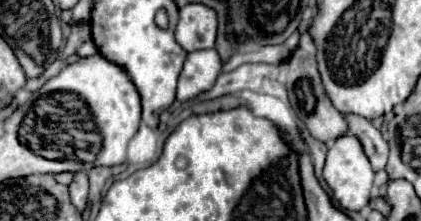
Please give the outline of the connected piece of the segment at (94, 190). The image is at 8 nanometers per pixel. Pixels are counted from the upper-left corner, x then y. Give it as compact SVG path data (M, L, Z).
M119 165L119 167L95 167L89 171L89 201L95 203L101 199L101 191L105 187L105 181L113 175L119 175L127 169L127 165Z

